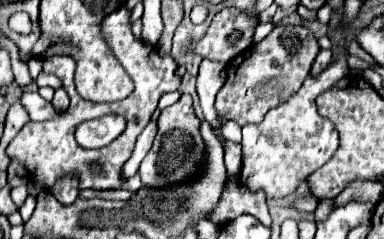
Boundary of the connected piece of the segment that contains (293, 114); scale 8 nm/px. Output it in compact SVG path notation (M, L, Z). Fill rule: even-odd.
M342 51L334 65L330 65L318 77L308 77L300 91L278 107L270 109L264 115L262 123L242 127L242 185L246 185L250 191L264 189L266 197L286 197L296 191L298 183L304 183L304 177L308 177L308 173L314 173L332 157L338 145L336 129L318 113L316 97L328 91L336 81L346 77L348 71L346 53Z

